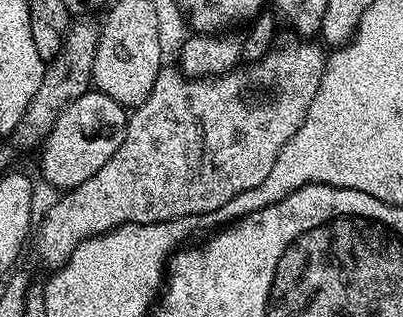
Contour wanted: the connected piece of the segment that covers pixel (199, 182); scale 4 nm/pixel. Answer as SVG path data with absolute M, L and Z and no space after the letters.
M293 41L297 42L278 45L261 59L246 61L212 78L186 78L176 65L162 65L151 96L128 115L123 144L119 144L115 156L91 180L83 180L74 190L62 193L61 199L46 212L41 227L38 230L36 227L38 256L52 268L60 268L79 244L116 226L128 222L155 224L192 214L210 214L227 204L227 200L239 196L239 192L263 184L271 168L275 168L283 144L299 132L325 71L327 54L320 45L316 46L316 41Z

